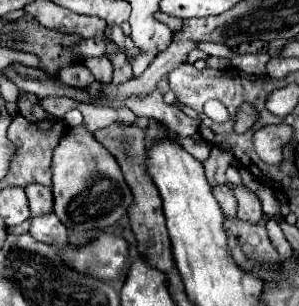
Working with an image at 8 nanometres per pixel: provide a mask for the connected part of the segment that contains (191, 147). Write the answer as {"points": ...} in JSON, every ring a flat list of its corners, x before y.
{"points":[[177,137,179,139,179,143,191,153,191,155,195,155,199,161,205,161,205,159,209,159,209,155,211,155,211,147,207,145,207,143,201,143,201,145,197,145,191,137]]}

